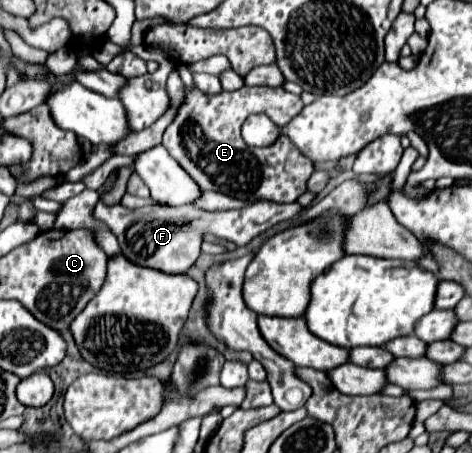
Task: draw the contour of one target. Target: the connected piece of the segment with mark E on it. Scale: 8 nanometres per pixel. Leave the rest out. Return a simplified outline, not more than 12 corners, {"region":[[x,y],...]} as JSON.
{"region":[[281,87],[187,89],[163,147],[203,191],[293,203],[313,163],[241,125],[301,111]]}

